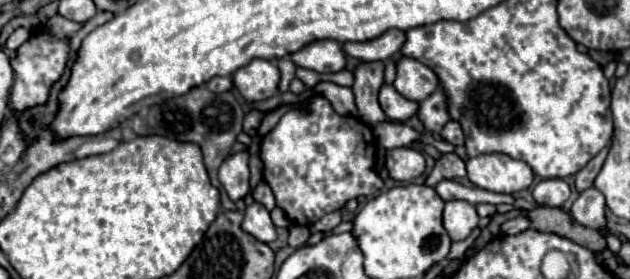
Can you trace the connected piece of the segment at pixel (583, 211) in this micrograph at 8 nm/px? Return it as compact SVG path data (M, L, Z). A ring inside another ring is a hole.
M590 187L584 193L580 193L580 197L574 201L570 215L580 225L586 225L586 227L592 227L592 229L600 229L606 223L604 207L606 207L604 195L598 189Z

